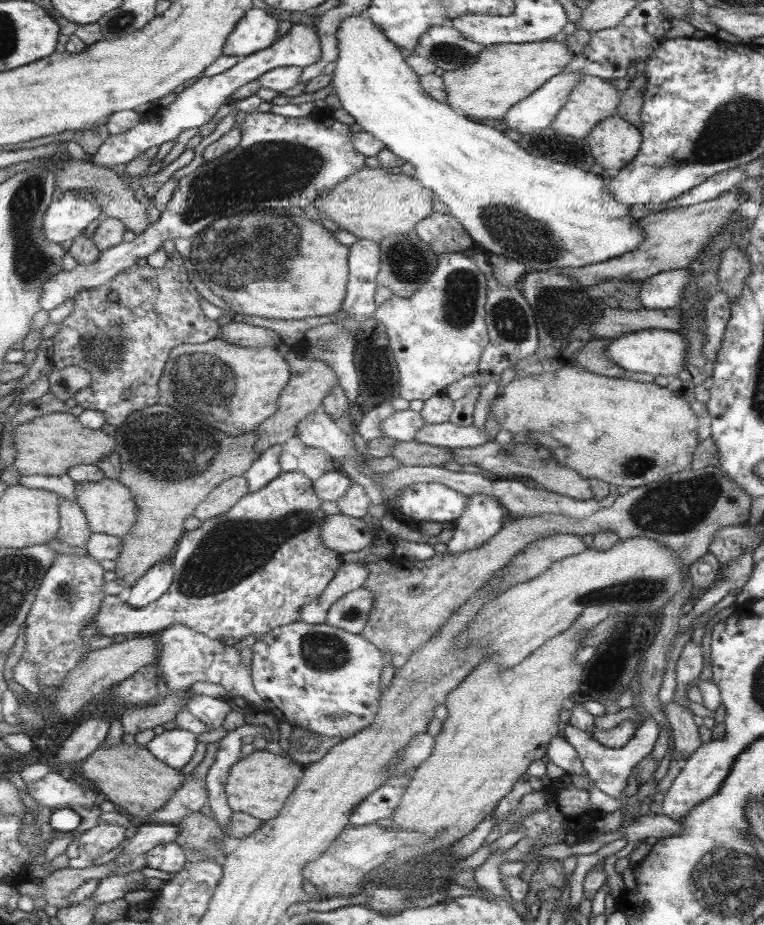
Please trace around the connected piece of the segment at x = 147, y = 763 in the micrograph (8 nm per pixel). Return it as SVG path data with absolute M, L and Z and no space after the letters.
M119 744L99 748L87 761L81 763L82 776L96 788L100 794L132 816L150 817L169 804L180 786L186 782L186 774L173 769L157 759L147 746Z

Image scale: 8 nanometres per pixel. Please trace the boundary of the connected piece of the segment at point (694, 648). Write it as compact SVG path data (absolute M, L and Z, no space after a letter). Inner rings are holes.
M689 639L682 647L675 662L675 689L672 702L685 707L685 689L691 683L697 683L703 666L701 647Z

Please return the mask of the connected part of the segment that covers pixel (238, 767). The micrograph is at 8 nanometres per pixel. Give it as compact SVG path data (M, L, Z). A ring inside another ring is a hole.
M257 751L249 757L241 758L241 761L233 766L226 784L229 804L234 812L246 813L265 822L274 820L301 784L302 778L305 776L302 765L303 763L293 761L287 754L277 755L267 751Z

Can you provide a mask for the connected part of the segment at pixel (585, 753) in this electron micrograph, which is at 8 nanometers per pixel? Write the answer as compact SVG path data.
M647 715L641 722L638 729L635 730L633 737L622 748L605 748L599 742L595 742L591 735L567 724L562 731L561 737L577 752L577 758L581 762L581 768L585 770L586 776L590 779L601 792L605 792L611 798L623 798L626 786L628 785L627 777L632 772L641 759L645 759L653 749L654 743L660 730L655 720Z

